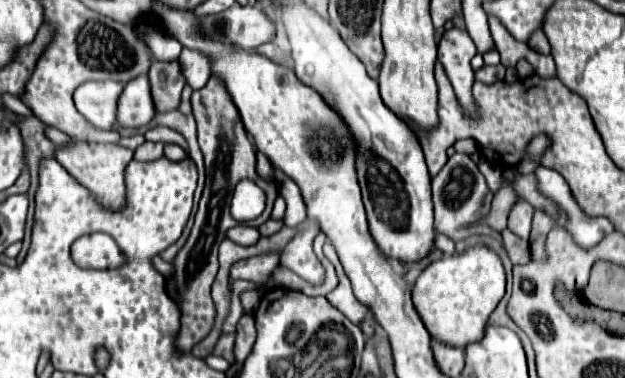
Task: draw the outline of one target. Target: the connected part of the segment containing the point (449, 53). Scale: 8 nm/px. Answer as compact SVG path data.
M453 26L439 40L439 60L455 88L461 107L468 114L477 112L471 96L471 58L477 54L477 46L471 40L467 28Z

